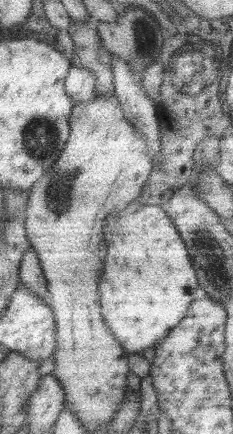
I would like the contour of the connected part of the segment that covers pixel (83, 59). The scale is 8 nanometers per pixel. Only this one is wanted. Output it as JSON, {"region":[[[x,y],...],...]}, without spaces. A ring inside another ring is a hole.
{"region":[[[87,21],[70,23],[67,32],[73,40],[73,50],[79,59],[79,66],[93,73],[94,94],[113,93],[109,53],[101,47],[99,35]]]}

